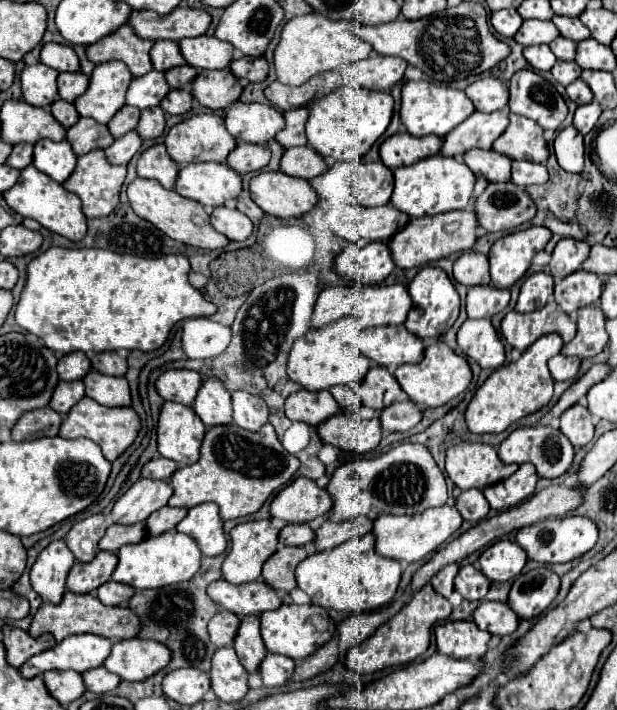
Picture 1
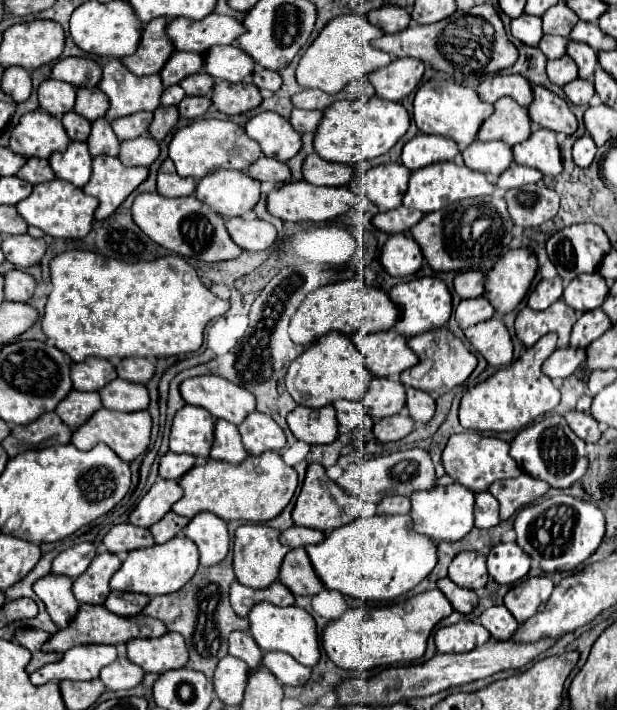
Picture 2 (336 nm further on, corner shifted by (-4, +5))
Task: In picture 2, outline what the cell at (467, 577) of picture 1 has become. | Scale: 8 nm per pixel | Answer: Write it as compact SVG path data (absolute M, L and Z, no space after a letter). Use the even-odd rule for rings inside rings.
M462 551L454 557L448 569L448 577L464 589L482 591L488 583L486 571L486 557L476 551Z

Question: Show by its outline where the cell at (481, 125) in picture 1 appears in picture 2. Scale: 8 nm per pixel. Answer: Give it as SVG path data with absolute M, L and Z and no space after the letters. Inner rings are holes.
M502 97L494 103L494 113L478 129L478 141L504 141L516 145L528 139L532 133L528 111L510 97Z

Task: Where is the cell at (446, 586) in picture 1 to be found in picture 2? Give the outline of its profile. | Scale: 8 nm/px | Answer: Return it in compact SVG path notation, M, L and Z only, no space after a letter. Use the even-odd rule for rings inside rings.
M448 577L438 579L436 585L438 585L438 589L446 595L446 599L452 603L454 611L458 611L458 613L468 615L468 613L478 605L478 595L476 595L476 591L462 589L462 587L458 587L456 583L452 583L452 579L448 579Z

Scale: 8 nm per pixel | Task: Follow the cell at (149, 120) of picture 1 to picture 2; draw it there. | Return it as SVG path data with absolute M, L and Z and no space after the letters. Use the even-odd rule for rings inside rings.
M160 105L154 111L154 121L152 121L150 129L148 129L150 137L154 137L156 141L162 141L172 131L176 121L178 121L178 109L174 105L172 107L162 107Z

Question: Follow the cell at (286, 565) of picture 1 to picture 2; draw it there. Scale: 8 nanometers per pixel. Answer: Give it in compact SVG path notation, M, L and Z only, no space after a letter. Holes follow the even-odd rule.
M290 549L282 561L278 581L286 585L294 595L316 595L320 593L322 581L318 579L316 571L304 549Z

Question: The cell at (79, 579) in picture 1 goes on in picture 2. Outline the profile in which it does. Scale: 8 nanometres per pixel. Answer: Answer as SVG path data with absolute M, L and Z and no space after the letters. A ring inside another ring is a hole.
M100 553L92 559L90 567L74 579L74 597L80 603L104 605L106 595L110 593L110 579L120 569L120 559L114 553Z

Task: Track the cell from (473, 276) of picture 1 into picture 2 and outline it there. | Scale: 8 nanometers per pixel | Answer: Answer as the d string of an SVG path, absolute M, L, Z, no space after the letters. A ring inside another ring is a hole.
M464 271L454 277L454 291L462 299L480 297L484 293L484 273L482 271Z

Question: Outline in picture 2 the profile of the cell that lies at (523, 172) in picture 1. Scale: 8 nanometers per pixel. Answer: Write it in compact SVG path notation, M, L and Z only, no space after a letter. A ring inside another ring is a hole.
M512 163L498 179L498 187L502 189L510 189L510 187L522 187L522 185L528 185L528 183L538 183L542 179L542 173L538 169L532 169L532 167L522 167L522 165L516 165Z

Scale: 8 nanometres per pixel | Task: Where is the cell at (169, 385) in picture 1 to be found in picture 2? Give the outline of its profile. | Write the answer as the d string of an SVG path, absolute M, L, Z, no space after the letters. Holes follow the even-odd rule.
M218 375L190 377L180 385L180 393L186 403L204 407L214 417L228 419L236 425L242 423L242 417L256 409L256 399L250 391L236 387Z

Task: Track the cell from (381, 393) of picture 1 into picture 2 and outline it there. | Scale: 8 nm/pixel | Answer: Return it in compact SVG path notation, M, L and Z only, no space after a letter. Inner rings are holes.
M374 377L362 399L372 419L382 419L396 415L404 409L406 387L400 381L390 381L386 377Z

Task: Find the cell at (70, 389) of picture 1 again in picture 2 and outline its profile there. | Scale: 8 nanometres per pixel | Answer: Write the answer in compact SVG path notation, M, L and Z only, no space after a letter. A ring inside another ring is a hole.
M72 389L56 407L56 413L60 415L60 419L64 423L68 423L68 427L72 427L72 431L76 427L80 427L82 421L86 421L94 411L98 411L102 407L100 403L100 395L94 391L76 391Z

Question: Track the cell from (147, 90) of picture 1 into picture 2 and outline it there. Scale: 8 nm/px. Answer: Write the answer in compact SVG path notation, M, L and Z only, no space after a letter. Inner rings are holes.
M170 85L170 87L164 89L160 103L162 105L178 105L182 101L182 97L186 97L184 95L184 89L180 85Z

